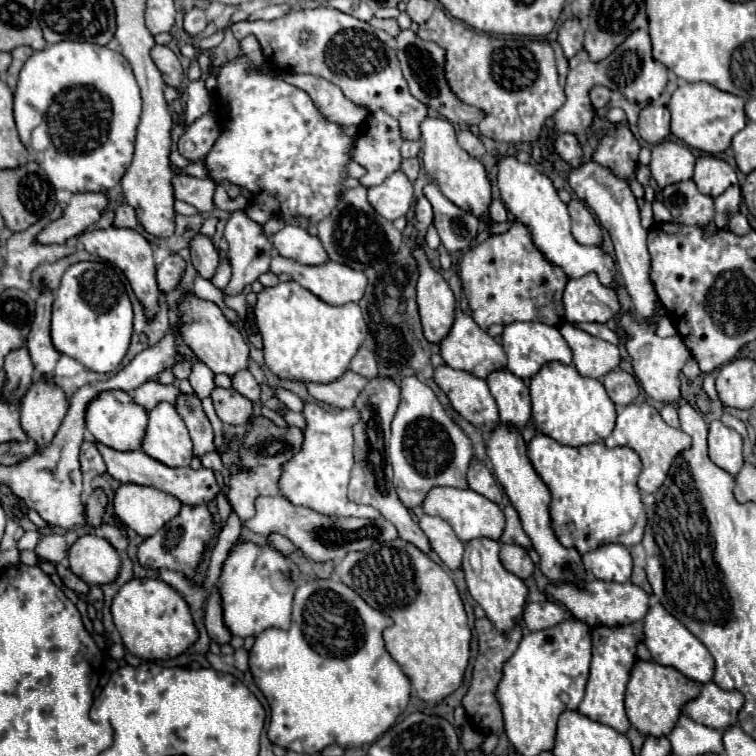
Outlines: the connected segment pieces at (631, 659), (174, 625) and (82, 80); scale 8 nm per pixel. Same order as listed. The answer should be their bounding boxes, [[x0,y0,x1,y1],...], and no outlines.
[[578,621,644,733],[112,579,198,661],[14,41,140,191]]

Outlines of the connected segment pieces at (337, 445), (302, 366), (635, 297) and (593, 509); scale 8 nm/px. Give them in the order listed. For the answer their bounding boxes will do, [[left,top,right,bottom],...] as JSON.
[[280,403,380,519],[254,281,368,383],[568,161,660,321],[528,433,646,555]]

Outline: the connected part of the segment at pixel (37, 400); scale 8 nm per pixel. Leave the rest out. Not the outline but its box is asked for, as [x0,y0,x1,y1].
[20,381,68,449]

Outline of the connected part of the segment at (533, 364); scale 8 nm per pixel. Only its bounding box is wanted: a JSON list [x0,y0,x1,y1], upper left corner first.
[502,321,572,379]

